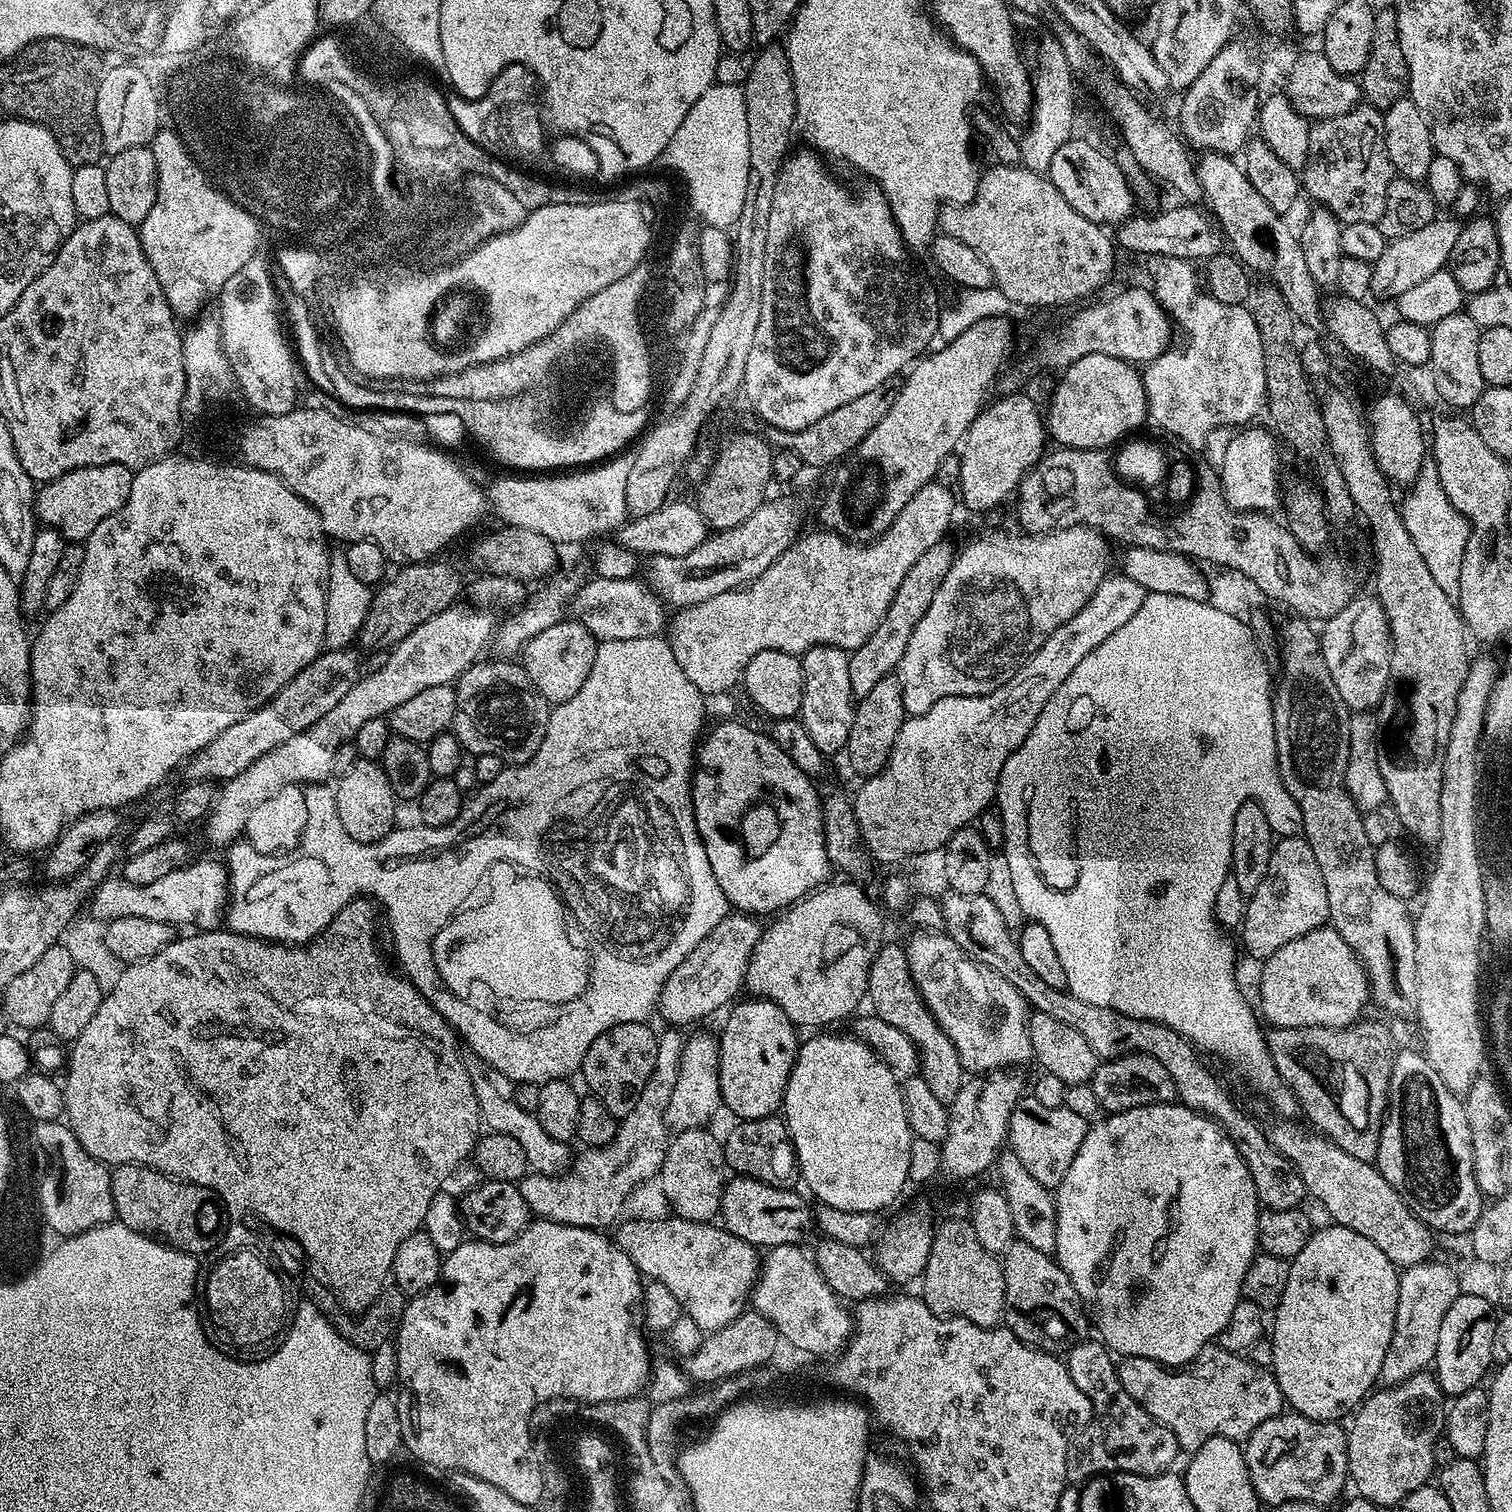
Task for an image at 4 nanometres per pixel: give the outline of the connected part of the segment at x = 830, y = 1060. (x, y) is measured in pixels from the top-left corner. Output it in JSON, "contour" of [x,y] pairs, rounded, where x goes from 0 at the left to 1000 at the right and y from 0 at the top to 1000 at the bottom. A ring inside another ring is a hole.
{"contour":[[[537,684],[534,688],[528,691],[526,696],[526,702],[524,706],[524,710],[521,714],[521,718],[519,722],[517,731],[517,740],[521,745],[521,749],[524,757],[526,759],[526,769],[528,778],[532,783],[540,792],[542,796],[554,798],[554,800],[567,800],[568,802],[584,802],[584,799],[587,799],[595,791],[598,783],[601,782],[601,774],[602,774],[602,758],[604,755],[602,742],[599,739],[599,731],[598,731],[598,720],[596,715],[590,709],[590,706],[581,698],[577,696],[575,692],[573,692],[565,685],[563,685],[542,685],[545,684]]]}

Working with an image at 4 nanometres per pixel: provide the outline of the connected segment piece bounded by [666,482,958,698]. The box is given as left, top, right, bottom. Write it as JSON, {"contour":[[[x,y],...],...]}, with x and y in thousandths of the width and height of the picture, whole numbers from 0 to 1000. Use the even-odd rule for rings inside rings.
{"contour":[[[622,319],[610,321],[610,324],[599,332],[597,340],[576,358],[564,358],[550,351],[530,354],[501,384],[473,396],[467,396],[467,398],[449,403],[446,405],[447,413],[444,419],[443,415],[440,423],[448,435],[448,440],[454,443],[454,448],[459,451],[464,459],[470,462],[483,457],[486,452],[487,454],[492,449],[493,440],[496,440],[496,435],[504,430],[517,430],[523,434],[529,434],[542,426],[559,430],[570,427],[570,425],[581,417],[581,411],[583,411],[589,398],[591,398],[591,393],[594,388],[597,388],[597,382],[599,382],[602,374],[604,374],[615,361],[625,356],[626,352],[624,351],[630,347],[630,338],[632,333],[634,336],[634,331],[631,325]]]}

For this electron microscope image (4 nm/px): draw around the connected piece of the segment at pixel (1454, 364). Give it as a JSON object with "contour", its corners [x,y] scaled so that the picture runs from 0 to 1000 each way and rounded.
{"contour":[[[965,205],[946,215],[946,249],[949,261],[960,270],[972,271],[983,255],[978,243],[978,226],[980,216],[970,206]]]}

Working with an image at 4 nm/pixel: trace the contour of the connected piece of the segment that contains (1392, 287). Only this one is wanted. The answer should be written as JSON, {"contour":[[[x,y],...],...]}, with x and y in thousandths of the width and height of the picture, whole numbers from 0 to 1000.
{"contour":[[[948,145],[946,147],[946,149],[935,152],[935,155],[930,155],[924,159],[917,159],[915,167],[907,175],[907,196],[926,196],[929,192],[937,188],[938,187],[941,187],[946,182],[955,179],[967,150],[965,145],[960,145]]]}

